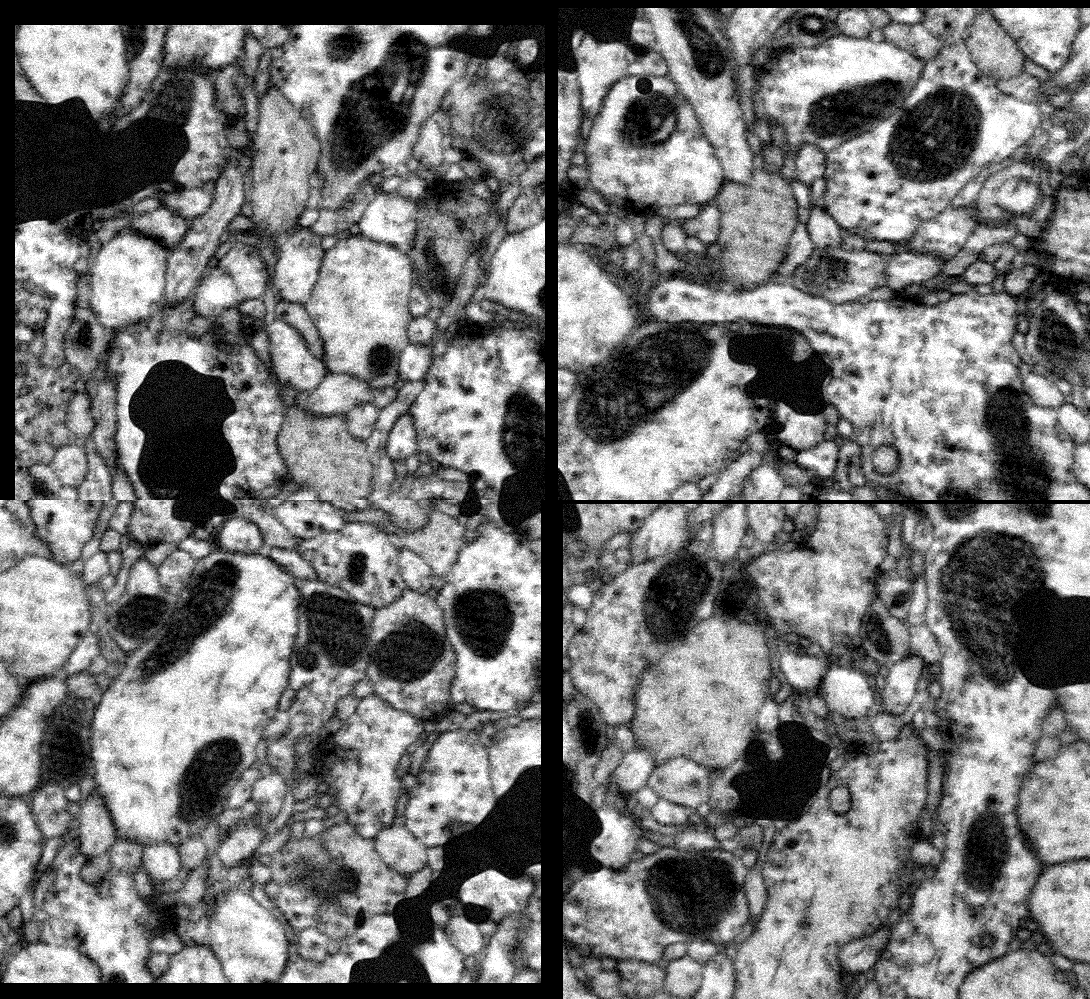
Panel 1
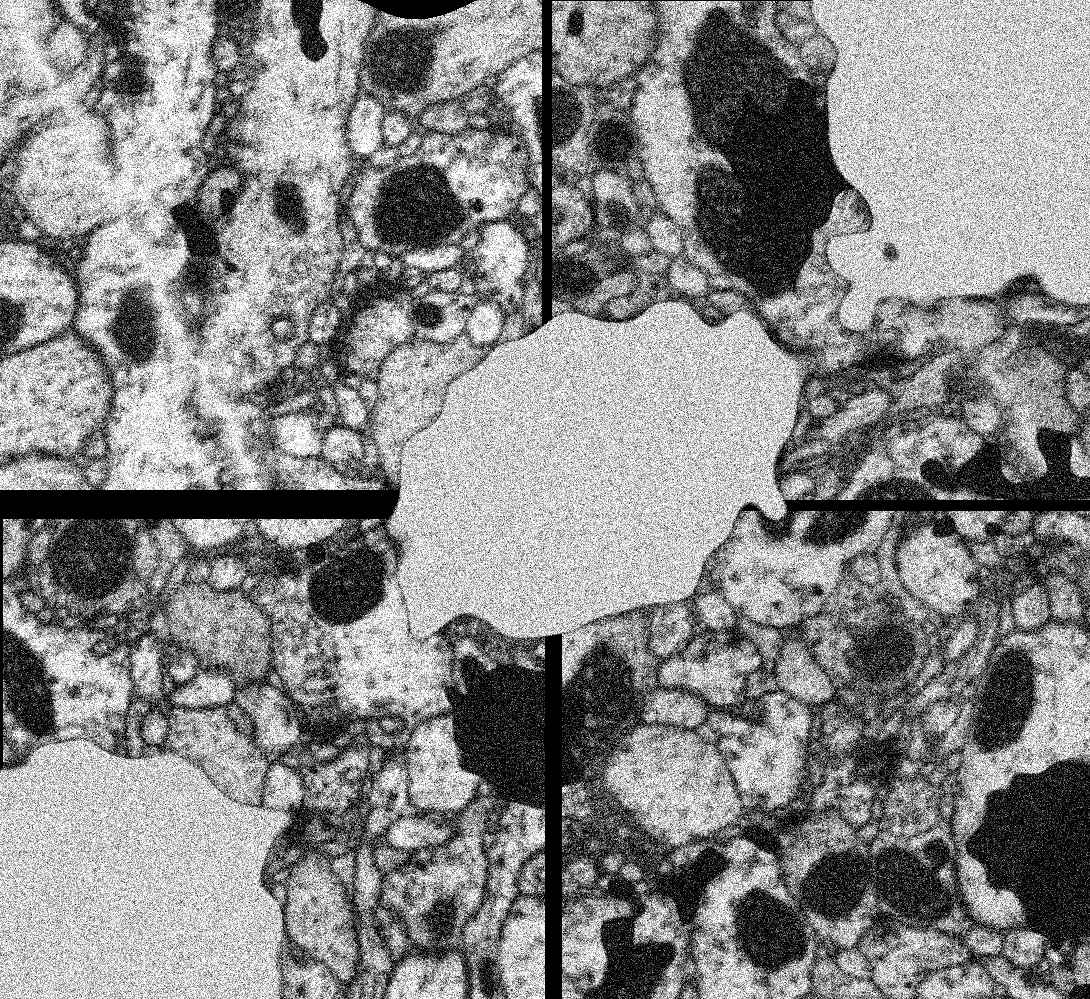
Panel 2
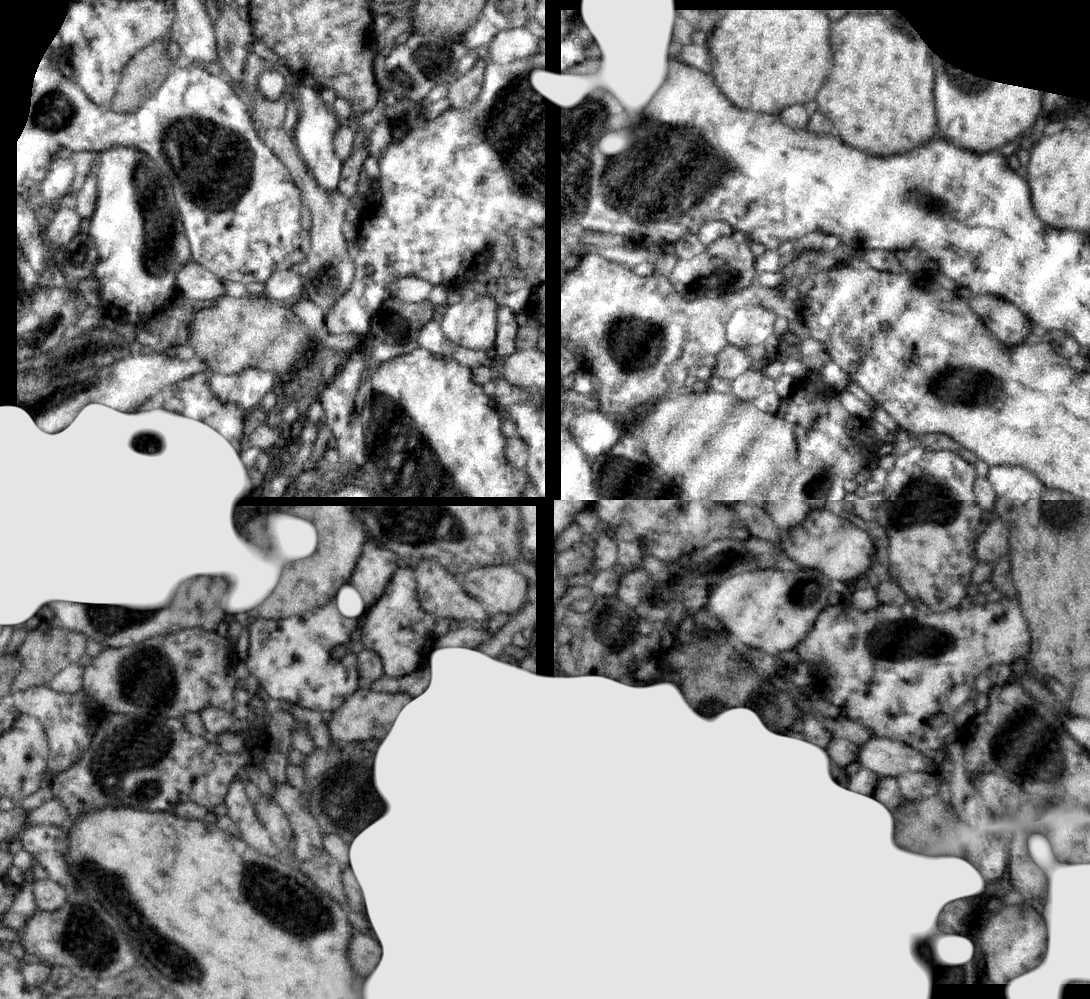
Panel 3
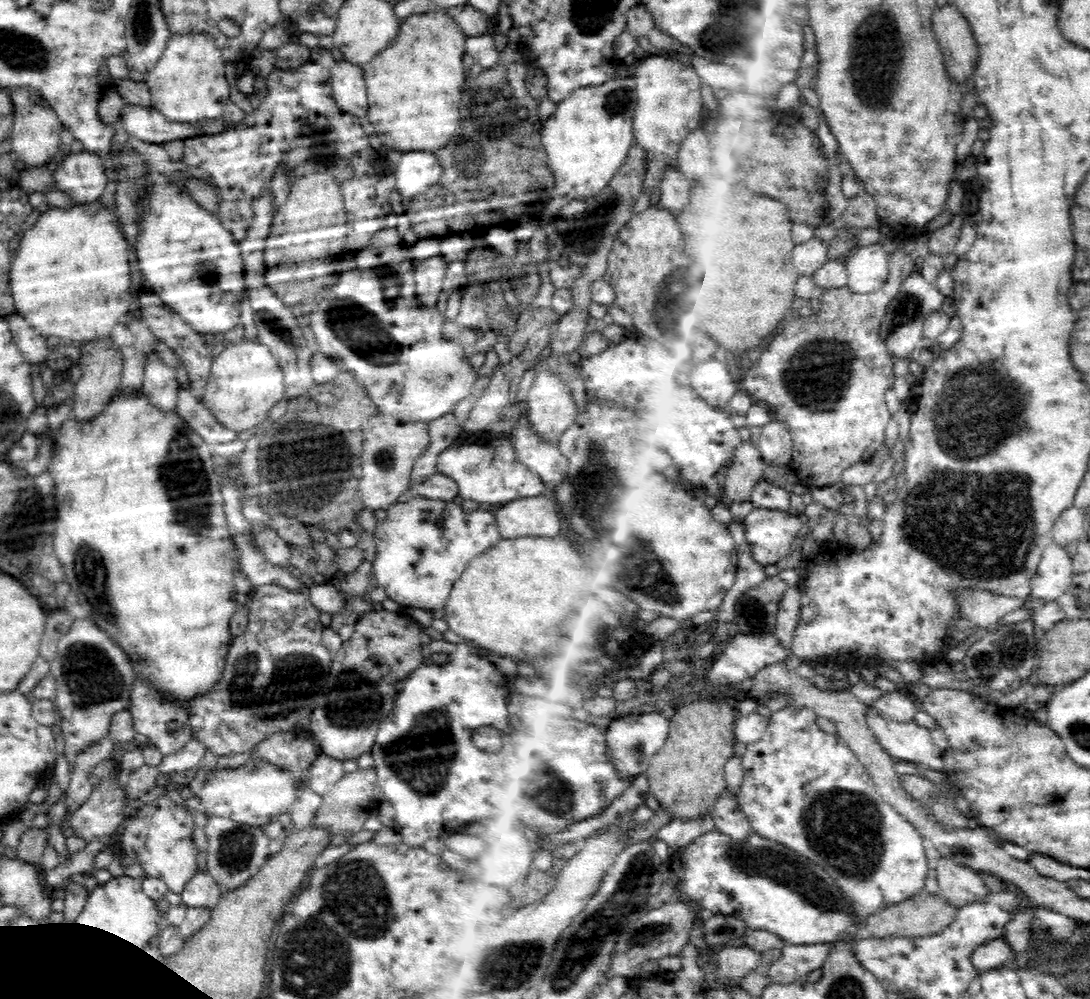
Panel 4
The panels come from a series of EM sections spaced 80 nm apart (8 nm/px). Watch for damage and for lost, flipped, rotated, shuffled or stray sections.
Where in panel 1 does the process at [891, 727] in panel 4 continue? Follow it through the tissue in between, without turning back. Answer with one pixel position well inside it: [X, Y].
[906, 267]

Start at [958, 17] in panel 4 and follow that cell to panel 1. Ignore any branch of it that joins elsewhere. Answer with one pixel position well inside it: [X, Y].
[859, 956]

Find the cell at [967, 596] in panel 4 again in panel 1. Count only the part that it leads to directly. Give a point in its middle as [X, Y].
[1043, 391]

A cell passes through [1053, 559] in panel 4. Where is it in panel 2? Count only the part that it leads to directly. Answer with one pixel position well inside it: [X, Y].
[692, 282]

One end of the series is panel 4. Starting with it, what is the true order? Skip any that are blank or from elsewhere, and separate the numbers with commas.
4, 3, 2, 1

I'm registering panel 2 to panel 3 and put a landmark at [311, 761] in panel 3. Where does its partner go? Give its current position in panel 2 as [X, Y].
[865, 710]

